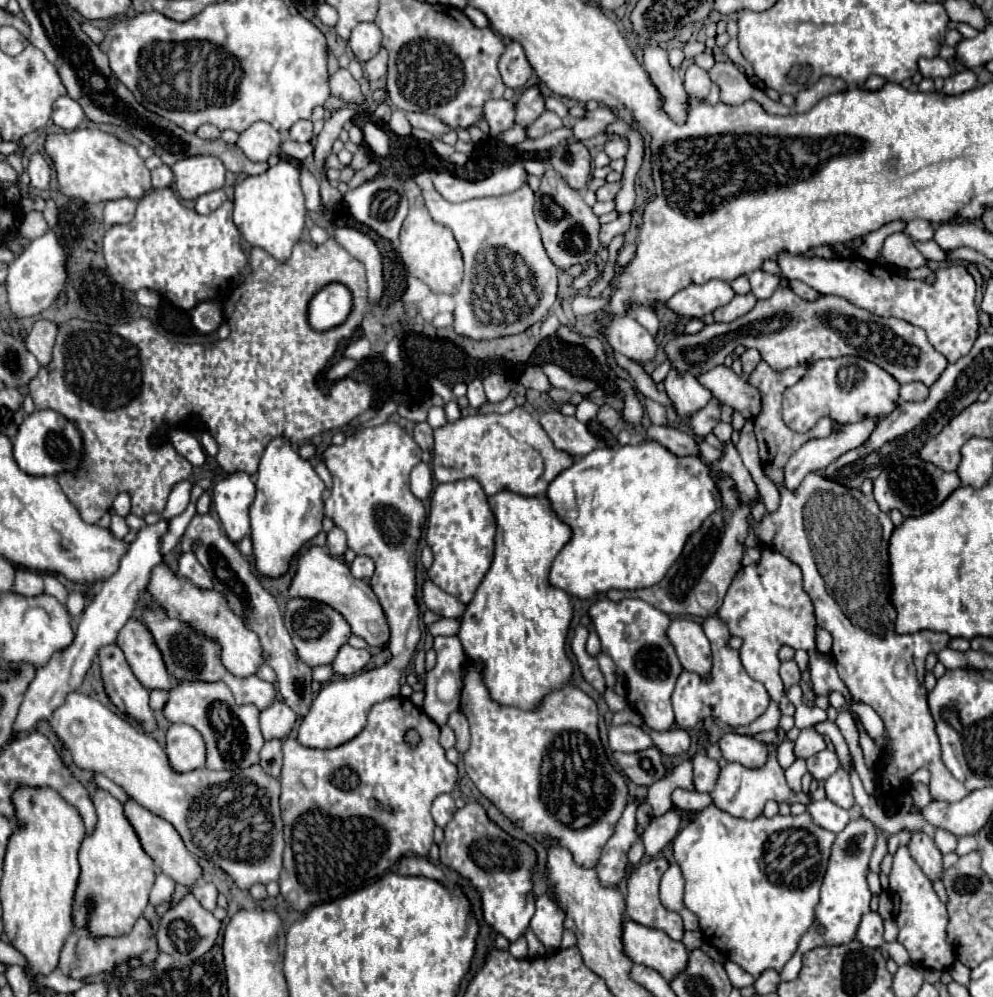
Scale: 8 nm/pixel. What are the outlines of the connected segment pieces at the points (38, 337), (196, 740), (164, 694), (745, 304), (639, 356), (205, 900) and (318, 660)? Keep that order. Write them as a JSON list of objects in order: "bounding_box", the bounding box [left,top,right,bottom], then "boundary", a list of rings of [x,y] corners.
[{"bounding_box":[25,320,57,366],"boundary":[[[35,320],[31,330],[27,332],[25,348],[29,348],[29,352],[37,358],[41,366],[47,366],[51,362],[55,332],[57,332],[57,326],[51,320]]]},{"bounding_box":[165,724,205,772],"boundary":[[[171,724],[165,736],[165,750],[175,772],[191,772],[205,764],[205,742],[187,724]]]},{"bounding_box":[149,690,169,710],"boundary":[[[153,690],[149,704],[151,704],[153,710],[163,710],[165,708],[165,700],[169,700],[169,692],[167,690]]]},{"bounding_box":[713,294,757,322],"boundary":[[[745,294],[745,296],[735,296],[727,306],[721,306],[713,312],[715,322],[733,322],[741,316],[745,316],[745,312],[751,312],[755,308],[757,298],[753,294]]]},{"bounding_box":[607,314,657,364],"boundary":[[[629,314],[613,318],[611,324],[607,324],[607,342],[615,352],[641,364],[653,362],[657,354],[653,336]]]},{"bounding_box":[193,884,217,912],"boundary":[[[201,884],[201,886],[195,886],[193,890],[193,896],[201,902],[201,906],[209,912],[215,910],[217,906],[217,888],[213,884]]]},{"bounding_box":[283,598,351,666],"boundary":[[[305,598],[289,600],[287,606],[285,606],[283,622],[285,622],[285,626],[287,626],[287,630],[289,630],[291,638],[293,638],[293,644],[297,648],[297,652],[299,652],[299,658],[309,666],[331,664],[337,650],[351,636],[347,620],[337,610],[333,610],[331,606],[315,602],[315,600],[305,600]]]}]

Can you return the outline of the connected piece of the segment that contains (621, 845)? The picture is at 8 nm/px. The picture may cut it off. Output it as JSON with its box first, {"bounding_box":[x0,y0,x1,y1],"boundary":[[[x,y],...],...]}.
{"bounding_box":[595,806,641,886],"boundary":[[[627,806],[615,826],[613,836],[603,846],[601,858],[595,866],[599,882],[603,886],[619,886],[619,882],[625,878],[627,852],[637,840],[641,840],[641,834],[637,834],[635,806]]]}

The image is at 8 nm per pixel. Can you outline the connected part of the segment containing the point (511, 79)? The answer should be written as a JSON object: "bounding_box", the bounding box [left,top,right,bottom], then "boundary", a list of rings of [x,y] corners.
{"bounding_box":[499,42,533,88],"boundary":[[[509,42],[501,60],[499,60],[499,72],[509,88],[521,88],[533,74],[533,68],[529,66],[525,52],[519,42]]]}

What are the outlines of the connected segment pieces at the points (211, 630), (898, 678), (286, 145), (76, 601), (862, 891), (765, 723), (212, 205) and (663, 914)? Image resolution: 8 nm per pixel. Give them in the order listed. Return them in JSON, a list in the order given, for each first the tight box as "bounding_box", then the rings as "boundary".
[{"bounding_box":[147,564,263,676],"boundary":[[[165,564],[157,566],[151,574],[151,582],[147,586],[147,590],[153,594],[155,602],[161,604],[163,608],[167,608],[169,616],[173,618],[179,618],[179,620],[185,620],[189,622],[193,628],[197,628],[199,632],[207,634],[209,638],[221,642],[221,660],[225,664],[225,668],[235,674],[235,676],[249,676],[249,674],[255,674],[255,670],[263,664],[263,658],[261,658],[261,644],[259,644],[259,638],[255,632],[247,630],[243,620],[239,616],[235,616],[225,600],[221,598],[219,592],[211,590],[211,592],[205,592],[205,590],[199,590],[195,588],[189,580],[181,578],[181,576],[175,576]]]},{"bounding_box":[749,360,969,814],"boundary":[[[761,360],[759,366],[755,368],[753,376],[749,378],[749,382],[761,392],[761,412],[753,420],[755,422],[755,436],[759,442],[759,458],[763,462],[765,476],[779,488],[779,494],[781,494],[779,508],[775,512],[765,512],[763,520],[753,522],[753,532],[755,532],[757,540],[763,542],[769,550],[781,552],[783,556],[787,556],[789,560],[799,564],[799,568],[803,570],[803,588],[815,604],[817,626],[829,630],[833,636],[831,654],[835,658],[839,678],[849,688],[851,698],[855,702],[869,704],[881,716],[881,720],[885,724],[887,744],[883,748],[881,770],[879,770],[879,798],[883,800],[885,810],[889,814],[895,814],[899,810],[899,796],[903,794],[909,776],[919,768],[925,768],[931,772],[929,788],[931,788],[933,800],[945,800],[945,802],[961,800],[969,794],[969,790],[959,780],[953,778],[953,774],[945,768],[945,764],[941,764],[941,744],[937,740],[933,716],[929,712],[927,690],[917,680],[911,650],[903,646],[903,644],[949,644],[951,638],[947,634],[931,632],[931,630],[921,630],[921,632],[903,634],[903,636],[893,634],[895,612],[893,612],[893,606],[889,602],[891,582],[889,582],[889,556],[887,556],[887,540],[893,532],[893,522],[891,522],[889,514],[881,512],[877,502],[873,498],[865,496],[859,488],[849,490],[849,488],[825,478],[821,472],[807,474],[803,478],[803,484],[799,484],[799,488],[795,488],[795,490],[785,488],[783,466],[787,464],[791,454],[797,452],[807,440],[829,436],[833,430],[833,422],[829,418],[821,418],[813,426],[813,430],[803,432],[803,434],[793,432],[781,420],[781,396],[783,396],[785,388],[797,384],[797,380],[801,380],[805,376],[809,366],[811,366],[809,362],[803,362],[803,364],[797,364],[797,366],[787,368],[783,372],[775,372],[767,362]]]},{"bounding_box":[281,138,313,160],"boundary":[[[285,138],[285,140],[281,142],[281,152],[283,152],[285,156],[289,156],[289,158],[305,160],[305,158],[313,152],[313,148],[311,148],[311,144],[297,144],[297,142]]]},{"bounding_box":[65,592,85,616],"boundary":[[[73,592],[73,594],[69,596],[65,608],[67,608],[67,612],[69,612],[71,616],[79,616],[79,614],[83,612],[83,608],[85,608],[85,598],[83,598],[83,594]]]},{"bounding_box":[780,818,877,981],"boundary":[[[867,818],[851,820],[835,838],[827,872],[821,884],[821,900],[815,906],[815,922],[809,928],[809,934],[805,932],[800,939],[796,953],[784,966],[780,973],[781,981],[791,981],[797,978],[802,968],[802,957],[805,952],[817,948],[817,946],[839,946],[847,944],[855,938],[857,926],[861,922],[861,916],[869,912],[871,902],[871,890],[867,886],[867,872],[869,872],[869,858],[875,848],[877,840],[877,828]]]},{"bounding_box":[737,702,781,734],"boundary":[[[771,702],[763,716],[759,716],[751,726],[737,728],[737,732],[741,732],[741,734],[757,734],[757,732],[763,732],[763,730],[775,730],[779,726],[779,718],[781,718],[779,704]]]},{"bounding_box":[195,190,227,214],"boundary":[[[213,190],[213,192],[207,192],[207,194],[203,194],[203,196],[197,198],[195,210],[197,210],[199,214],[209,214],[209,212],[213,212],[215,208],[219,208],[225,200],[227,200],[227,196],[225,196],[223,190]]]},{"bounding_box":[625,858,683,940],"boundary":[[[653,858],[647,864],[639,864],[637,866],[637,870],[629,876],[629,882],[627,882],[627,898],[625,898],[627,910],[625,910],[625,914],[631,920],[635,920],[635,922],[639,922],[643,926],[651,926],[651,928],[663,930],[673,940],[681,940],[683,938],[683,920],[681,920],[681,914],[667,910],[661,904],[661,900],[659,900],[659,880],[661,880],[661,876],[663,876],[663,872],[667,868],[669,868],[669,860],[667,858]]]}]

